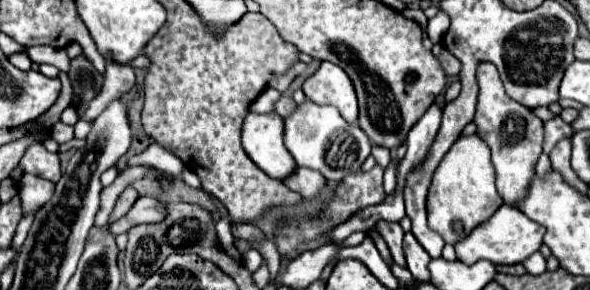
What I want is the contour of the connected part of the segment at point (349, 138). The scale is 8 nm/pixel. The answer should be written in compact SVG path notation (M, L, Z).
M304 101L300 105L296 105L296 111L288 117L284 117L284 145L290 151L290 155L294 157L294 161L302 167L308 169L316 169L320 171L328 181L340 181L344 179L348 173L354 173L362 167L362 163L366 161L366 157L372 151L372 143L370 139L364 135L364 131L358 127L358 123L348 123L342 119L342 115L336 111L336 107L332 105L318 105L312 101Z

